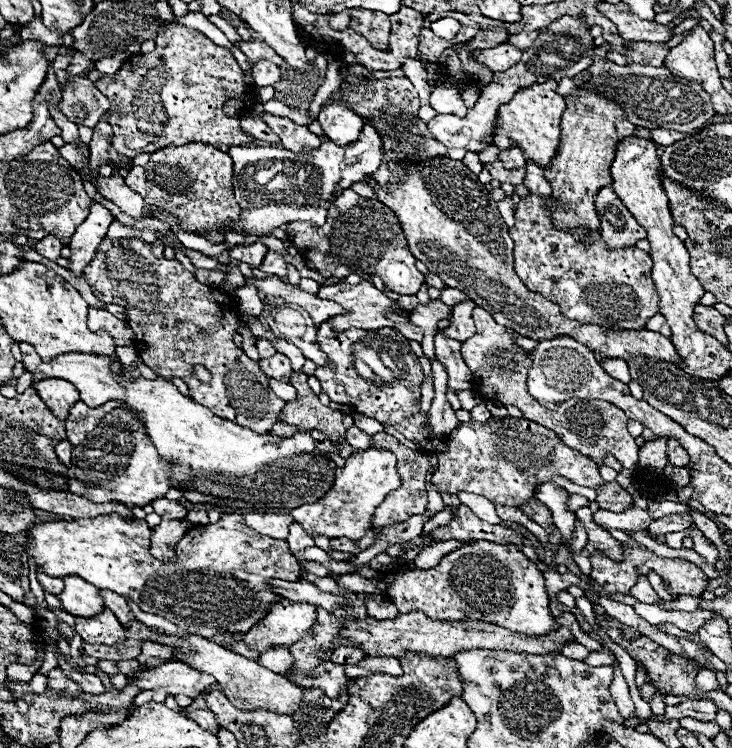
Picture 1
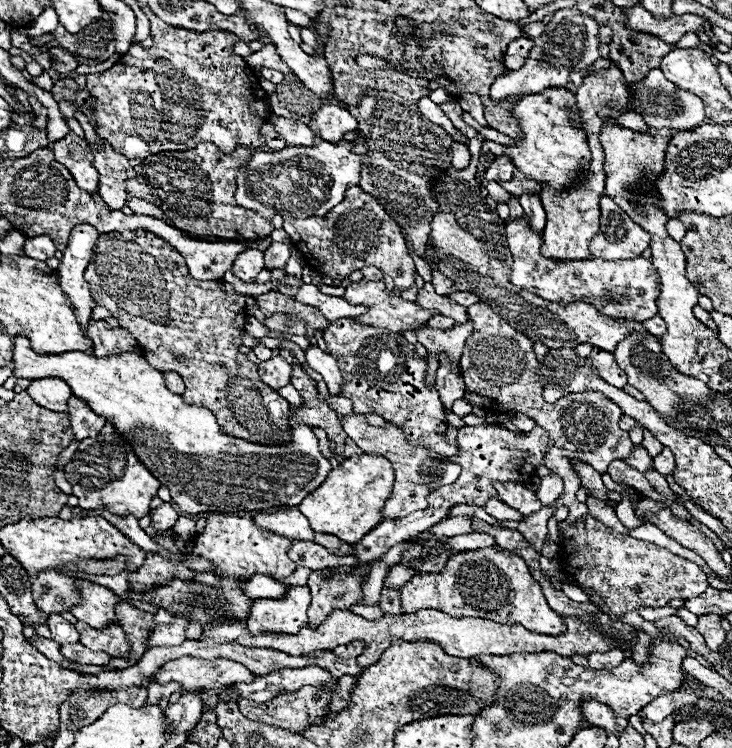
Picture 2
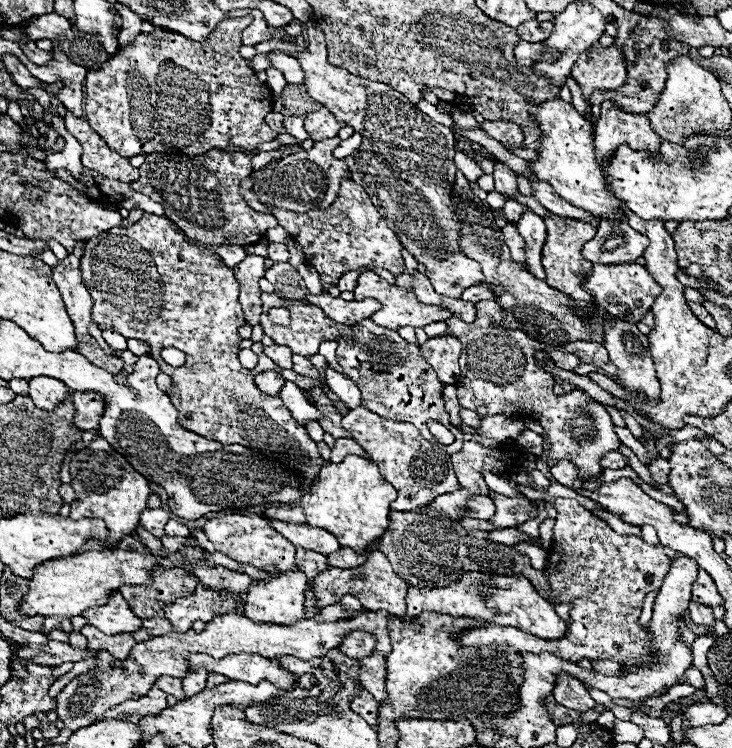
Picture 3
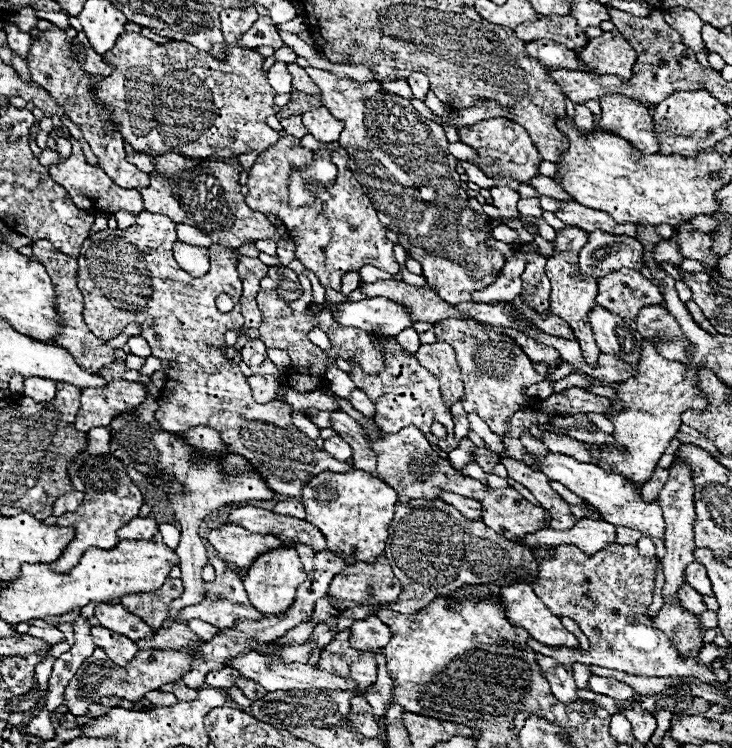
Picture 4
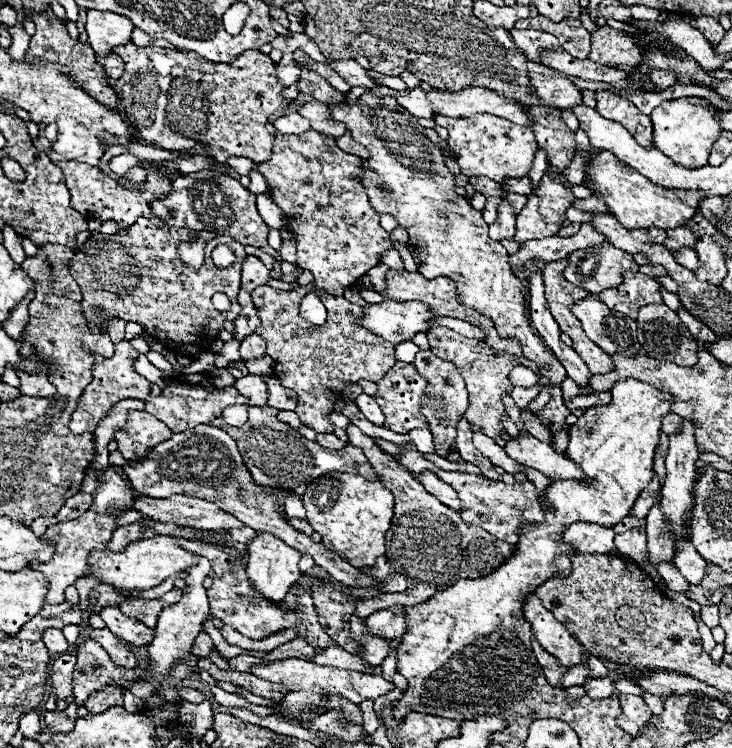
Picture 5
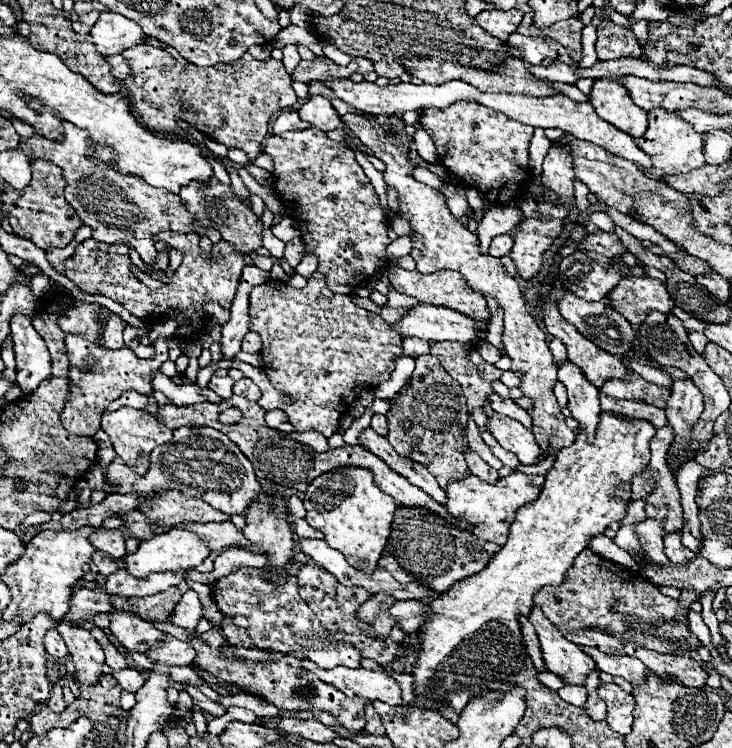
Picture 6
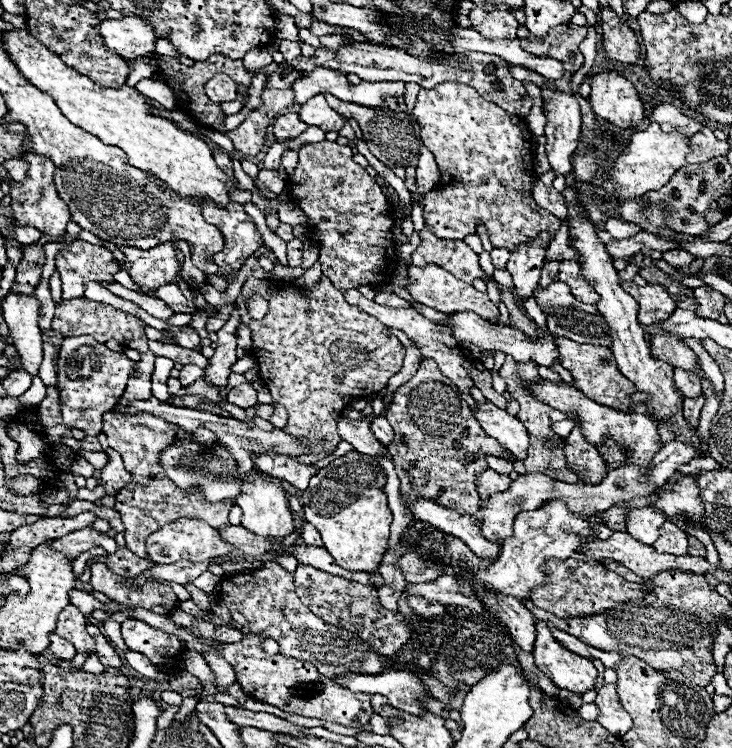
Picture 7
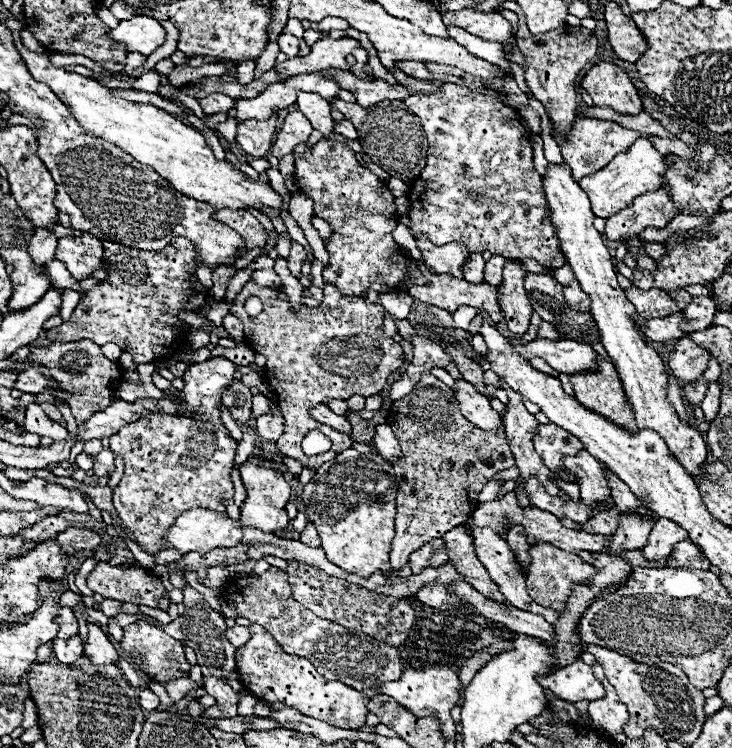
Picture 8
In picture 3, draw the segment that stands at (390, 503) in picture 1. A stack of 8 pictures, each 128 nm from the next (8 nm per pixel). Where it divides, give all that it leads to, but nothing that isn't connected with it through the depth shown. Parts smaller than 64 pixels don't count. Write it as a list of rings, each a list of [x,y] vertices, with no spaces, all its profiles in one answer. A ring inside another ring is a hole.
[[[368,408],[348,410],[342,418],[342,426],[352,438],[366,450],[366,454],[382,468],[382,476],[394,484],[398,498],[390,504],[392,512],[410,512],[430,504],[436,496],[458,490],[458,480],[450,456],[436,444],[426,442],[420,432],[408,422],[394,422],[376,416]]]

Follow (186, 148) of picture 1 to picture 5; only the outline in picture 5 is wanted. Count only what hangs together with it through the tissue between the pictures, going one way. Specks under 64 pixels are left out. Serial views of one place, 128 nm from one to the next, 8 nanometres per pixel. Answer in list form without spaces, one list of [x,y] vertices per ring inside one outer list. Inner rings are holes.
[[[198,170],[182,174],[172,182],[172,190],[166,198],[150,202],[154,216],[160,216],[168,228],[188,228],[188,230],[208,230],[218,236],[230,236],[244,246],[266,246],[270,226],[256,212],[256,194],[244,188],[238,180],[216,170]]]

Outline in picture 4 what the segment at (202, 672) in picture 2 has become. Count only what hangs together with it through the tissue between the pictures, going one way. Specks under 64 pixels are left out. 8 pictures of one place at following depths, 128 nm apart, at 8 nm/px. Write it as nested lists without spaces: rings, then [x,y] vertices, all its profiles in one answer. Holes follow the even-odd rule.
[[[248,652],[248,654],[242,654],[242,656],[236,656],[232,662],[230,662],[230,668],[238,670],[240,676],[246,676],[248,680],[254,680],[258,682],[260,686],[264,686],[268,692],[276,692],[276,690],[310,690],[310,688],[328,688],[328,690],[354,690],[354,682],[352,680],[346,680],[346,678],[338,678],[330,672],[322,672],[310,664],[300,664],[300,662],[292,662],[292,664],[286,664],[282,660],[274,660],[270,656],[260,656],[256,652]]]

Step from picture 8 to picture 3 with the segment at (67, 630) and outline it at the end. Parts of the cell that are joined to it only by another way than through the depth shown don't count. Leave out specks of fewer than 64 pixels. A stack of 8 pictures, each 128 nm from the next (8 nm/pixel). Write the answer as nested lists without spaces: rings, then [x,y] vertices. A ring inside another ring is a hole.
[[[378,610],[378,612],[362,612],[354,618],[348,620],[336,620],[336,622],[318,622],[318,618],[302,620],[290,628],[282,628],[278,624],[254,624],[252,620],[246,620],[246,616],[238,614],[226,614],[226,616],[214,616],[212,622],[206,624],[202,632],[184,632],[176,634],[172,632],[170,636],[158,636],[148,642],[140,642],[132,648],[130,656],[120,662],[108,652],[98,654],[98,666],[86,674],[78,674],[58,696],[58,708],[56,714],[64,722],[64,728],[76,732],[82,726],[90,726],[94,718],[102,716],[106,710],[126,702],[126,700],[138,700],[140,696],[146,696],[148,690],[154,686],[154,682],[160,676],[172,676],[172,678],[184,678],[188,672],[186,656],[192,652],[202,652],[210,654],[214,658],[222,658],[226,654],[260,654],[264,658],[274,658],[274,656],[298,656],[302,660],[310,660],[314,656],[326,656],[328,650],[336,648],[342,644],[342,640],[354,632],[354,630],[364,630],[374,634],[376,646],[370,656],[359,660],[360,682],[362,686],[378,700],[382,702],[386,698],[386,688],[384,688],[384,672],[382,664],[388,656],[388,622],[390,622],[388,612]]]

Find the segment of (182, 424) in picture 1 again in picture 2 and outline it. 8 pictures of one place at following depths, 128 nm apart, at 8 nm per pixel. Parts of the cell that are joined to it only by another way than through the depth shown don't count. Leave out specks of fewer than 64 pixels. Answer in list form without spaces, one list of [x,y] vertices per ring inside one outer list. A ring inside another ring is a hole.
[[[16,336],[12,362],[16,378],[60,378],[98,416],[114,422],[118,432],[134,444],[136,456],[170,488],[172,500],[186,514],[230,514],[238,510],[298,506],[332,470],[318,450],[312,428],[294,426],[290,440],[280,446],[250,444],[248,440],[230,436],[222,432],[208,408],[186,404],[182,396],[170,392],[164,374],[146,364],[140,352],[104,358],[86,352],[40,356],[24,336]]]

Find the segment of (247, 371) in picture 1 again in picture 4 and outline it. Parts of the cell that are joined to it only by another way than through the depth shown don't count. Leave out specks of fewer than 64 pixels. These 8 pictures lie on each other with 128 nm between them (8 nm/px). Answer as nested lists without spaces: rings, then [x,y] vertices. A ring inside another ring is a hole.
[[[140,212],[134,226],[118,230],[118,228],[106,228],[96,234],[92,234],[80,250],[78,256],[78,288],[84,294],[84,320],[88,328],[94,332],[100,340],[110,340],[122,334],[122,330],[136,322],[142,326],[142,338],[148,340],[152,348],[152,356],[164,362],[164,372],[168,376],[166,386],[162,388],[160,400],[162,408],[158,410],[158,422],[168,432],[184,432],[196,426],[210,426],[226,444],[228,450],[238,452],[240,456],[246,456],[266,478],[270,488],[282,496],[300,496],[300,490],[304,484],[290,484],[294,480],[310,482],[318,472],[346,472],[346,468],[352,468],[352,460],[336,460],[326,450],[318,450],[316,442],[310,440],[304,432],[300,432],[292,424],[292,406],[280,400],[274,400],[270,404],[258,404],[254,402],[250,384],[246,376],[240,372],[240,368],[224,354],[226,342],[224,332],[236,330],[244,326],[244,318],[240,314],[240,294],[242,294],[242,282],[236,272],[236,258],[232,254],[232,248],[222,248],[218,244],[212,244],[208,248],[210,254],[210,272],[192,278],[186,274],[178,262],[174,260],[172,246],[178,242],[176,236],[176,222],[172,222],[164,214],[152,214],[152,212]],[[220,294],[228,294],[234,300],[232,312],[220,312],[216,308],[216,298]]]

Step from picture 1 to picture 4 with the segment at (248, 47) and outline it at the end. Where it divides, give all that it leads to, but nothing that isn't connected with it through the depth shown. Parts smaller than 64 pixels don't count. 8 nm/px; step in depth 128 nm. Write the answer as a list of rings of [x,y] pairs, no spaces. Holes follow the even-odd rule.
[[[296,62],[288,64],[288,72],[292,76],[292,88],[296,88],[298,92],[310,92],[310,94],[318,94],[318,86],[310,80],[310,76],[304,72],[302,66],[298,66]]]

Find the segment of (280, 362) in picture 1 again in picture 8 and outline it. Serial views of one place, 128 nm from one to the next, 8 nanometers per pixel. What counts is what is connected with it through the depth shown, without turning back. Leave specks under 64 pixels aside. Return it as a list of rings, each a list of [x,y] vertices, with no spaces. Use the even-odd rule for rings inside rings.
[[[234,382],[224,394],[222,394],[222,404],[230,408],[234,420],[240,426],[246,426],[252,416],[252,392],[240,382]]]

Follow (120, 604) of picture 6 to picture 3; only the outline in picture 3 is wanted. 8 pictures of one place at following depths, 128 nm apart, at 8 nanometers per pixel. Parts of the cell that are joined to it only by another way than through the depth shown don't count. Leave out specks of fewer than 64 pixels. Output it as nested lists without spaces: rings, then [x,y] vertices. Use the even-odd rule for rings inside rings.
[[[160,564],[152,570],[152,582],[146,586],[122,584],[118,592],[126,598],[138,618],[162,616],[162,608],[178,598],[190,596],[198,586],[198,580],[184,568],[164,568]]]

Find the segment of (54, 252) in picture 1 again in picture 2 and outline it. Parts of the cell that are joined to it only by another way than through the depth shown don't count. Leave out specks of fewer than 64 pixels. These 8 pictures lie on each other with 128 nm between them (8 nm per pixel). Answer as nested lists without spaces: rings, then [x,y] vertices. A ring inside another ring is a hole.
[[[36,236],[36,238],[28,238],[28,240],[26,240],[24,252],[26,252],[28,258],[48,260],[50,256],[54,256],[56,248],[54,248],[54,242],[52,242],[48,236]]]

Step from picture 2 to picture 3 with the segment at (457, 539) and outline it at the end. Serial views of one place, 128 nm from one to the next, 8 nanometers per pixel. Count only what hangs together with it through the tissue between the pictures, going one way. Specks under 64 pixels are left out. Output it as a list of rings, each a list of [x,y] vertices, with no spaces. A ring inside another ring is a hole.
[[[504,528],[504,530],[492,530],[492,532],[488,532],[488,540],[494,540],[494,542],[510,546],[510,544],[514,544],[514,540],[532,540],[532,538],[528,538],[526,534],[518,532],[516,528]]]

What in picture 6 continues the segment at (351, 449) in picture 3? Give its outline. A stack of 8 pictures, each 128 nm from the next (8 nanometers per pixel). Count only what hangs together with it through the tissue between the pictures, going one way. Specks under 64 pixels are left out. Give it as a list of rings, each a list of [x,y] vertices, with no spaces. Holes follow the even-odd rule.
[[[292,432],[288,434],[294,440],[300,440],[304,444],[310,444],[310,448],[326,452],[328,450],[328,438],[324,438],[320,432]]]

